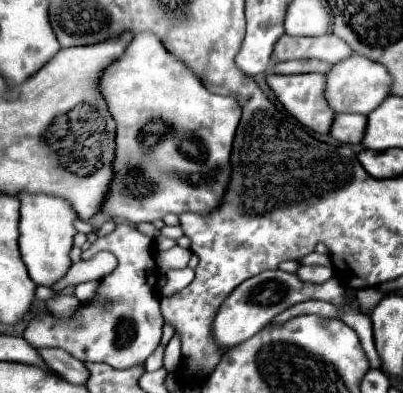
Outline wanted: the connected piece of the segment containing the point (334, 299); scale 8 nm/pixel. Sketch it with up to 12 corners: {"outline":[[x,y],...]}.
{"outline":[[257,274],[217,310],[211,338],[231,348],[305,300],[361,312],[341,282]]}

